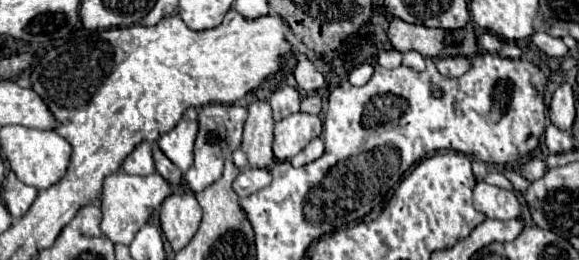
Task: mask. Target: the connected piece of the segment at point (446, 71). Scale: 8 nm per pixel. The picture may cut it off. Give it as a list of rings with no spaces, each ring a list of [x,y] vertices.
[[[443,57],[443,59],[437,59],[435,63],[439,73],[445,77],[459,77],[471,67],[467,57]]]

